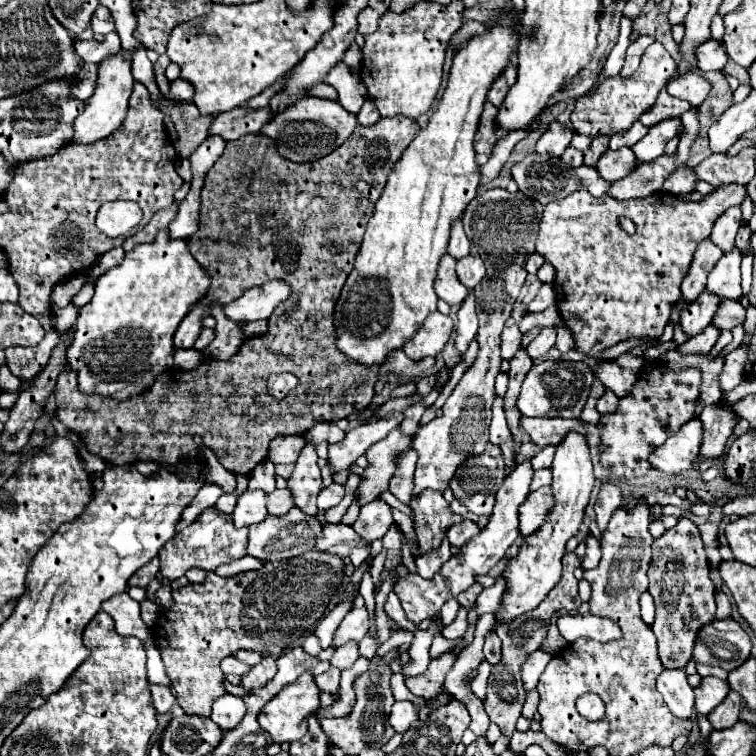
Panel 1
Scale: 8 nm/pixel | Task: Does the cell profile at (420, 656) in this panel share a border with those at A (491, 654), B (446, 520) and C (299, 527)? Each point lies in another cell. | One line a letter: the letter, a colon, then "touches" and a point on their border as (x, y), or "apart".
A: apart
B: apart
C: apart

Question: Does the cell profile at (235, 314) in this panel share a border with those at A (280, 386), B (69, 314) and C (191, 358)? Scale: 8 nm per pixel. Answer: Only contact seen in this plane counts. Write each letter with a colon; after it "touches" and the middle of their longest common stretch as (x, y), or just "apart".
A: apart
B: apart
C: apart

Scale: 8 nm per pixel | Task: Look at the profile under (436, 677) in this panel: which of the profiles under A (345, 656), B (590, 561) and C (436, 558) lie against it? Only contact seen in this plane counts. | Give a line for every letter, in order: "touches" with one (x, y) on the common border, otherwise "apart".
A: apart
B: apart
C: apart

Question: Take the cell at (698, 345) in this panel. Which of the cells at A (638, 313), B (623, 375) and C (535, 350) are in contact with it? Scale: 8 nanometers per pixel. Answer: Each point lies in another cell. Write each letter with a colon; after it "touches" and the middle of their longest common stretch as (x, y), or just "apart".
A: apart
B: apart
C: apart

